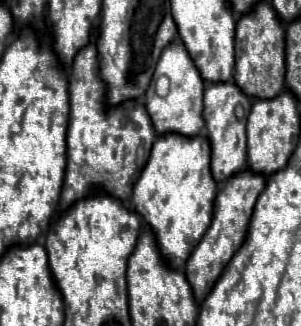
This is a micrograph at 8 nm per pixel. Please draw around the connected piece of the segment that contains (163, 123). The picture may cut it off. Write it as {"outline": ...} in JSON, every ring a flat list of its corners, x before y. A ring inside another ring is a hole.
{"outline":[[176,36,160,54,160,60,156,64,156,70,154,70,154,76,152,76,152,82,150,82,150,88,146,90,144,94,144,104,146,104,146,110,152,118,152,124,156,128,158,134,164,134,164,132,180,132,184,136,196,136,204,130,204,118,202,118,202,110,204,110,204,104,202,104,202,96,204,96,204,80,200,76,200,70,194,66,184,42]]}

